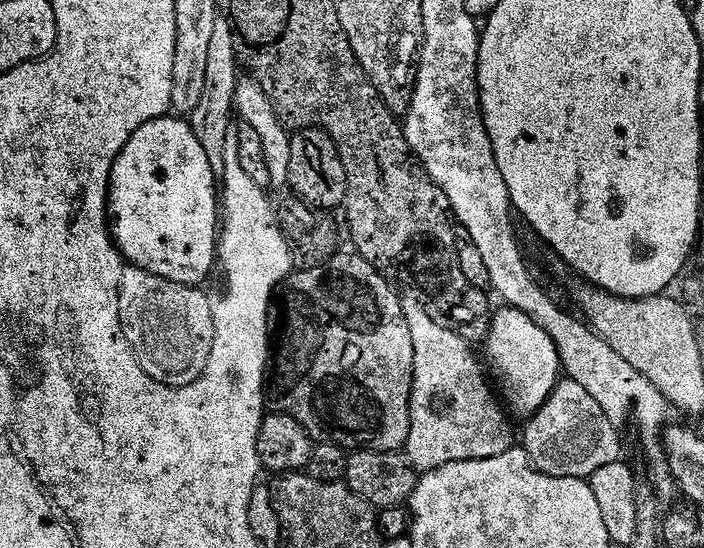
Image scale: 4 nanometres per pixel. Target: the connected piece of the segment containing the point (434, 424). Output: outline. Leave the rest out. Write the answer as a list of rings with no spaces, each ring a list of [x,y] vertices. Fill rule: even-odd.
[[[419,301],[405,303],[407,322],[414,343],[414,382],[412,383],[412,425],[406,445],[406,455],[413,468],[421,473],[433,472],[454,462],[467,460],[485,460],[507,452],[508,424],[500,420],[500,408],[496,405],[496,396],[480,369],[480,362],[472,353],[472,348],[452,328],[434,322],[423,312]]]

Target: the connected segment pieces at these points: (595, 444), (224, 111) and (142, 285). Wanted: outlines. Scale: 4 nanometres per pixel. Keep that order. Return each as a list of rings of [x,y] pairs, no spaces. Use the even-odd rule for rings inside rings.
[[[564,378],[556,385],[556,390],[546,398],[544,405],[539,408],[527,421],[524,428],[524,441],[522,447],[532,459],[532,465],[540,472],[548,476],[558,478],[578,478],[579,480],[590,478],[594,470],[602,470],[602,466],[610,466],[621,459],[620,456],[620,432],[617,425],[594,402],[594,394],[589,394],[578,382]]]
[[[220,18],[214,26],[214,34],[211,36],[210,54],[207,55],[206,88],[203,91],[202,100],[190,115],[190,123],[198,142],[202,142],[202,150],[206,150],[206,158],[210,158],[210,166],[214,174],[223,177],[226,166],[226,140],[227,135],[234,128],[234,109],[236,106],[236,86],[238,75],[238,57],[234,38],[236,33],[232,30],[232,21],[228,18]]]
[[[125,267],[120,287],[120,321],[124,337],[142,370],[159,384],[191,388],[214,350],[213,301],[199,287],[170,282],[141,268]]]

